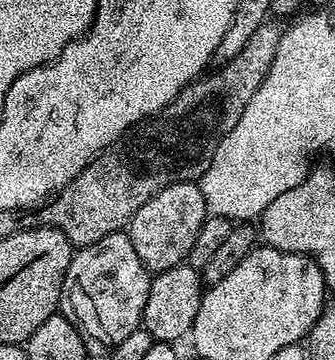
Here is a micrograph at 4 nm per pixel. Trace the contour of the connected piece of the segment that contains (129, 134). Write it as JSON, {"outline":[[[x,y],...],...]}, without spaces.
{"outline":[[[271,25],[255,29],[246,47],[234,59],[218,65],[214,74],[206,73],[189,83],[158,114],[126,130],[124,136],[116,138],[40,209],[22,213],[20,225],[53,226],[74,247],[90,246],[95,240],[103,240],[103,236],[124,231],[135,212],[163,188],[176,182],[200,180],[203,172],[207,172],[207,164],[211,164],[211,156],[215,156],[219,140],[239,124],[243,108],[247,108],[251,96],[255,96],[267,76],[271,60],[275,60],[283,30]]]}

